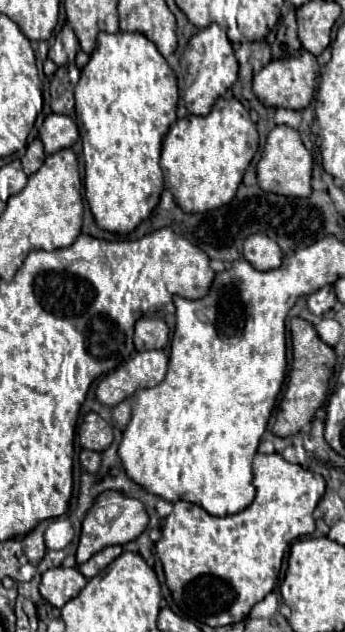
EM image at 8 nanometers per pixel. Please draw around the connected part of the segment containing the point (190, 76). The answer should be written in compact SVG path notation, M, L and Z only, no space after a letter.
M218 24L198 30L188 40L188 46L180 60L180 74L178 74L178 90L188 112L196 116L206 116L214 100L220 98L236 82L236 74L238 74L238 62L234 58L234 50L226 32Z

